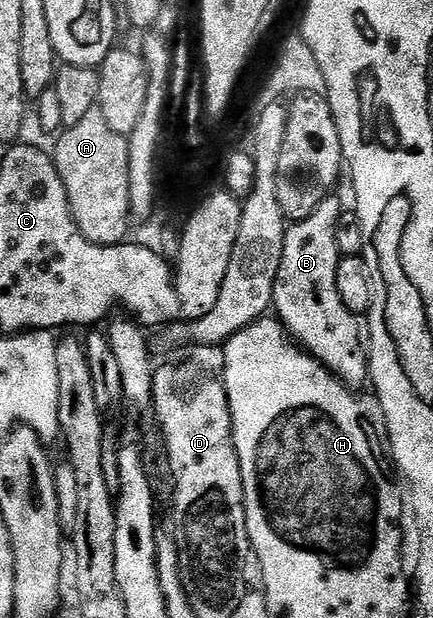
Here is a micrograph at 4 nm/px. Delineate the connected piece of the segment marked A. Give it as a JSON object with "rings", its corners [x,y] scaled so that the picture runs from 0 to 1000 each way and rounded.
{"rings":[[[224,172],[192,191],[129,220],[132,233],[118,238],[122,264],[136,273],[145,306],[155,306],[155,325],[173,364],[201,383],[201,390],[231,400],[261,400],[291,392],[303,362],[298,345],[298,227],[266,215],[247,202]]]}

